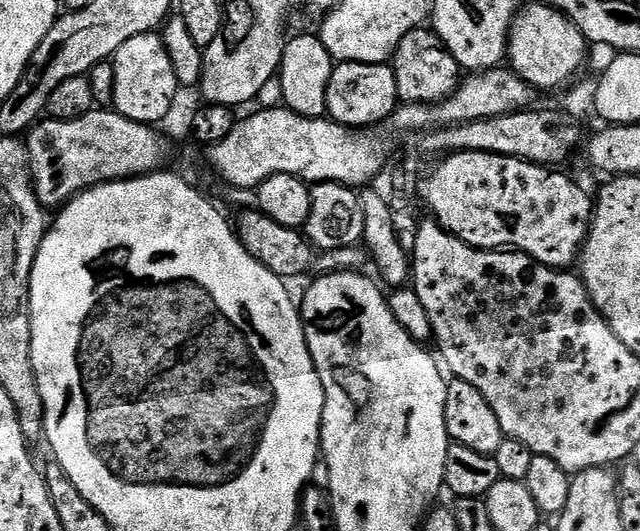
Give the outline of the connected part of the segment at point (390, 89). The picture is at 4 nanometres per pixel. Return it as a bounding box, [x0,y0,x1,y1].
[326,62,399,130]

